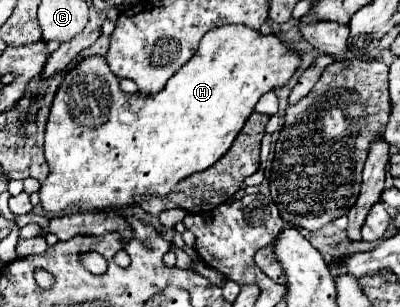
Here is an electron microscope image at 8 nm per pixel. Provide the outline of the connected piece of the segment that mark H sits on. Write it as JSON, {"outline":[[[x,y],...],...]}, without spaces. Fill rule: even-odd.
{"outline":[[[218,26],[218,28],[212,28],[210,32],[206,32],[206,36],[200,40],[198,52],[168,80],[166,88],[162,92],[156,92],[154,96],[122,92],[120,86],[118,86],[118,78],[110,72],[110,68],[106,66],[106,60],[102,56],[90,56],[90,58],[78,62],[78,66],[72,68],[68,72],[68,76],[62,80],[62,84],[60,84],[60,88],[56,92],[56,98],[52,102],[48,124],[46,124],[44,154],[46,154],[46,162],[48,162],[50,174],[48,174],[48,178],[44,180],[44,184],[42,184],[40,192],[38,192],[40,194],[40,204],[42,204],[44,212],[46,212],[46,216],[52,218],[52,216],[66,214],[70,210],[104,210],[104,208],[112,208],[112,206],[126,206],[126,208],[130,208],[130,206],[136,204],[138,196],[152,196],[152,194],[166,196],[166,194],[170,194],[182,178],[186,178],[190,174],[196,174],[196,172],[202,172],[202,170],[210,168],[214,162],[218,162],[228,152],[228,148],[232,146],[234,138],[242,130],[242,126],[248,120],[248,116],[254,112],[254,106],[256,106],[258,98],[264,92],[268,92],[268,90],[284,86],[298,66],[300,66],[300,58],[298,58],[296,50],[290,50],[274,34],[264,36],[264,34],[260,34],[260,32],[256,32],[256,30],[248,28],[248,26]]]}

